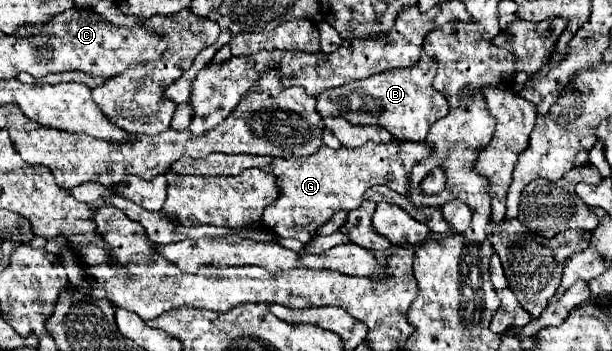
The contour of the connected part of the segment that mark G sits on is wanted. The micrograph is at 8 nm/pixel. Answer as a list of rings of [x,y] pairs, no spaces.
[[[390,141],[390,143],[366,143],[362,147],[340,147],[330,149],[324,147],[312,157],[298,157],[298,159],[276,159],[268,155],[252,157],[252,155],[211,153],[204,159],[182,157],[172,165],[170,171],[178,175],[240,175],[244,169],[258,167],[268,173],[274,173],[280,181],[282,195],[278,201],[272,203],[270,209],[264,209],[262,223],[274,229],[280,237],[294,237],[302,243],[310,241],[316,235],[316,229],[324,225],[334,213],[338,211],[352,211],[360,205],[362,195],[366,189],[374,185],[386,185],[392,191],[406,197],[410,173],[416,163],[426,159],[432,153],[430,143],[412,143],[412,141]]]

